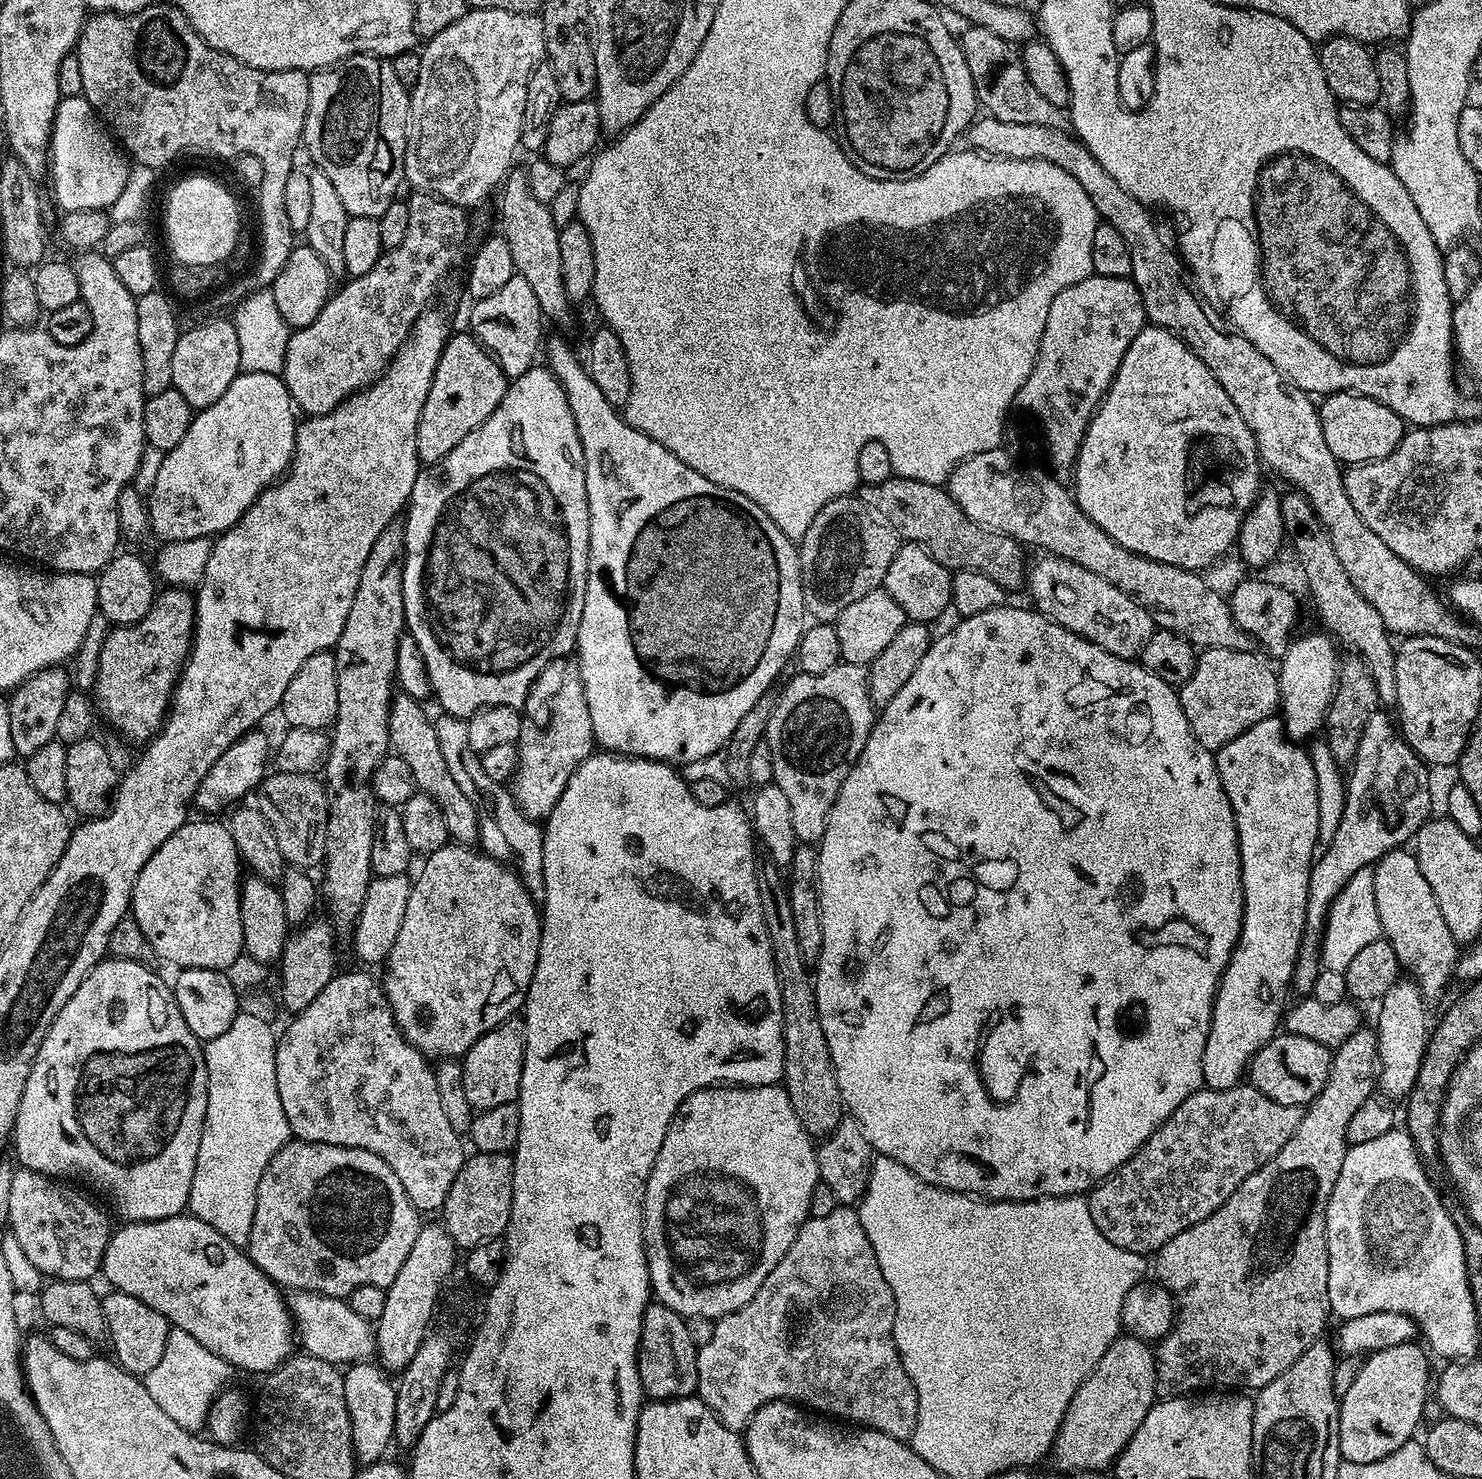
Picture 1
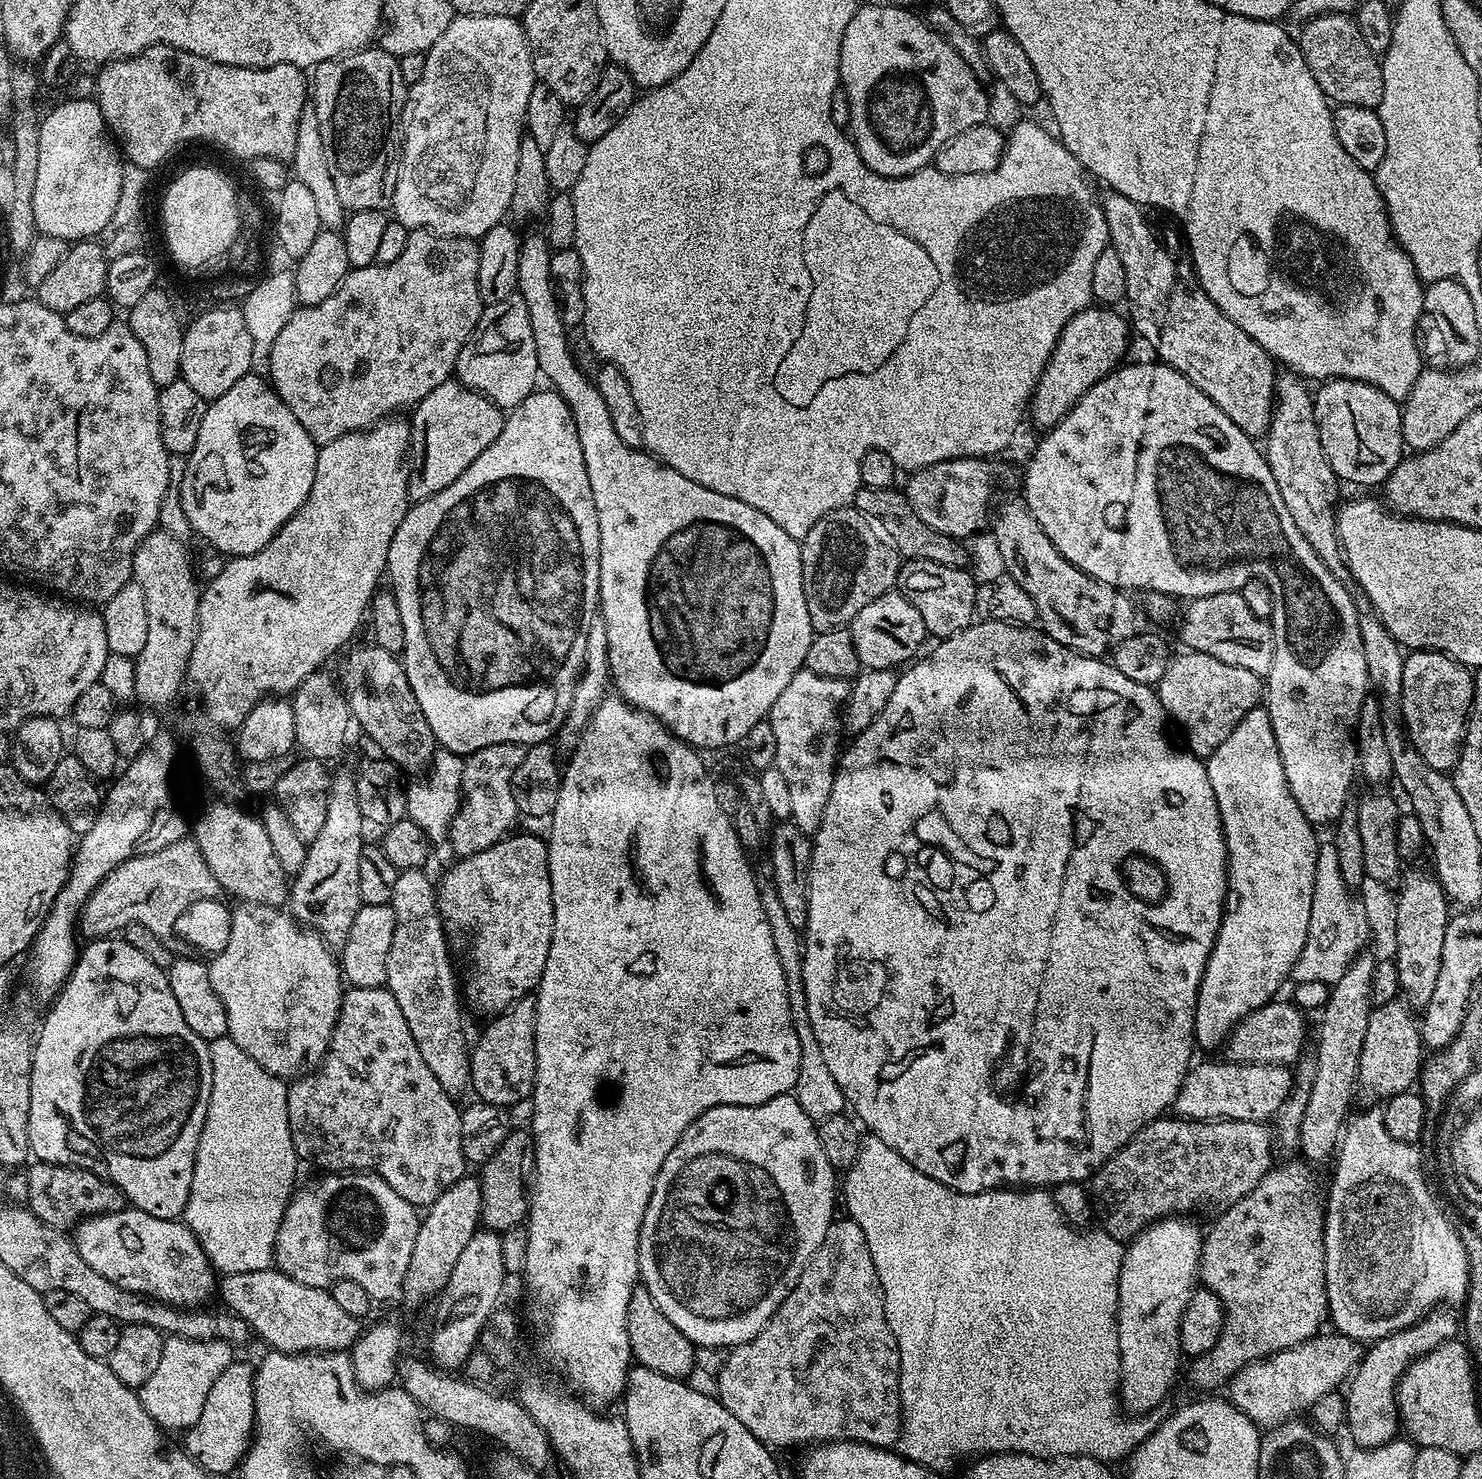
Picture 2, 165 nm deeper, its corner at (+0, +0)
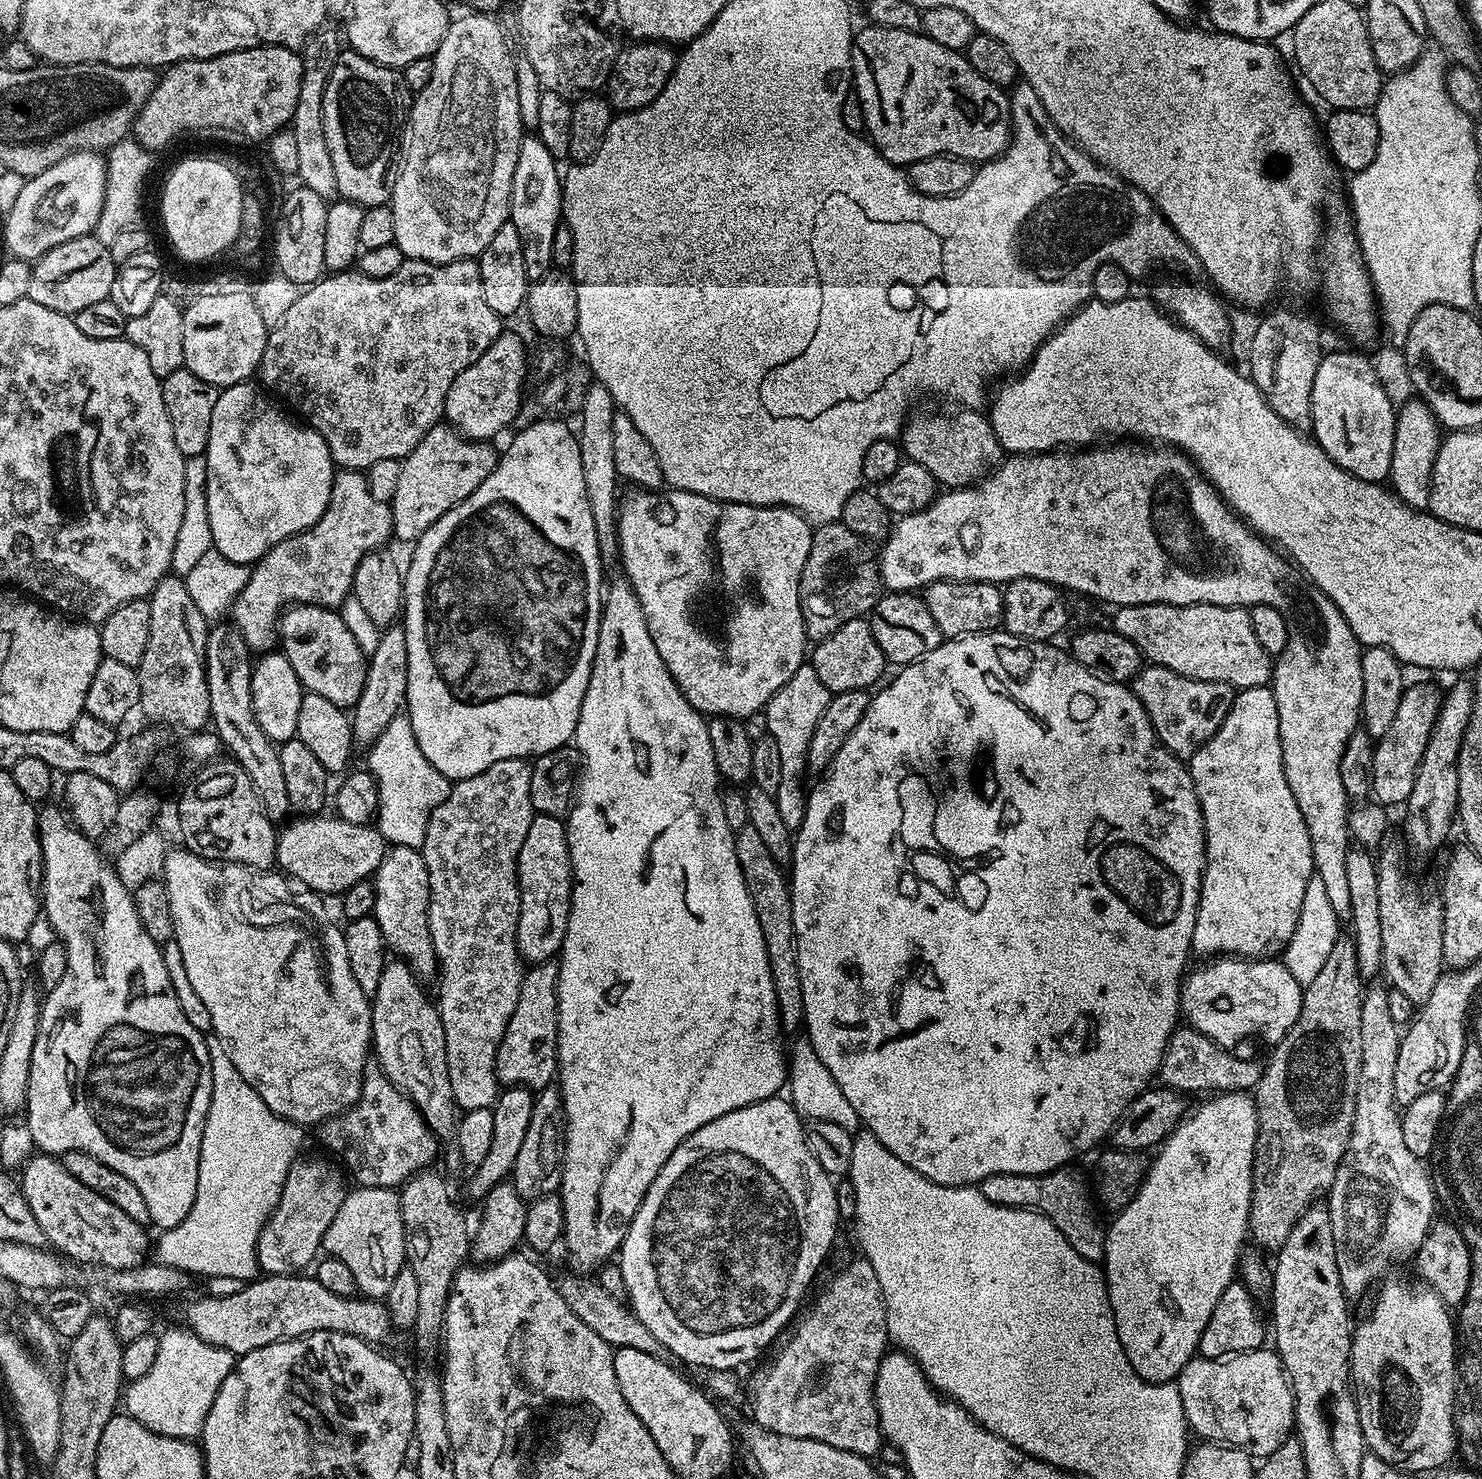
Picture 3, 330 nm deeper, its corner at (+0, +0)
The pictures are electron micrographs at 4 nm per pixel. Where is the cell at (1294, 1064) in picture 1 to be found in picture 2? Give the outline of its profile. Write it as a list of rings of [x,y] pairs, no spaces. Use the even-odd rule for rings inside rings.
[[[1223,1062],[1224,1064],[1199,1064],[1193,1063],[1189,1067],[1188,1073],[1184,1075],[1182,1086],[1178,1090],[1176,1100],[1173,1101],[1171,1111],[1181,1120],[1241,1120],[1242,1122],[1268,1122],[1275,1117],[1276,1112],[1286,1102],[1286,1098],[1292,1095],[1294,1087],[1294,1072],[1291,1067],[1283,1064],[1233,1064]]]

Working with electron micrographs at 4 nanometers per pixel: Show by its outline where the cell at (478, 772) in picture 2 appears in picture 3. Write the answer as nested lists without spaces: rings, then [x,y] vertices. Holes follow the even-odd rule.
[[[506,758],[502,762],[494,762],[482,774],[474,774],[474,778],[455,781],[449,790],[449,796],[430,814],[429,825],[426,826],[425,842],[422,855],[426,862],[428,881],[430,882],[430,898],[428,899],[428,921],[430,922],[430,938],[434,942],[434,954],[440,980],[440,1000],[438,1007],[442,1018],[442,1030],[446,1038],[446,1066],[450,1074],[450,1090],[457,1109],[469,1112],[479,1108],[491,1108],[496,1103],[498,1081],[496,1079],[496,1055],[498,1046],[506,1034],[506,1026],[510,1022],[510,1014],[514,1014],[514,1006],[518,1006],[518,990],[522,986],[526,968],[522,963],[520,951],[516,948],[516,927],[520,913],[520,884],[516,881],[516,859],[518,850],[522,850],[522,842],[526,842],[526,830],[530,830],[530,822],[534,815],[530,802],[530,774],[532,764],[527,759]]]

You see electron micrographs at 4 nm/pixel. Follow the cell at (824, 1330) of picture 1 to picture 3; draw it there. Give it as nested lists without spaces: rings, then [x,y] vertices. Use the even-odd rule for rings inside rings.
[[[863,1258],[852,1260],[824,1289],[820,1292],[820,1297],[812,1304],[812,1309],[799,1317],[798,1323],[791,1329],[792,1337],[780,1348],[780,1353],[765,1366],[761,1372],[756,1372],[752,1376],[752,1414],[751,1419],[760,1424],[767,1431],[774,1431],[775,1434],[790,1435],[793,1438],[817,1439],[818,1442],[830,1444],[837,1447],[838,1450],[852,1451],[856,1455],[872,1458],[876,1452],[879,1453],[882,1448],[882,1437],[880,1435],[880,1423],[876,1413],[876,1395],[874,1386],[876,1385],[876,1375],[878,1366],[882,1362],[884,1353],[890,1344],[888,1327],[886,1326],[886,1314],[884,1313],[884,1295],[878,1286],[878,1274],[875,1273],[874,1266]]]

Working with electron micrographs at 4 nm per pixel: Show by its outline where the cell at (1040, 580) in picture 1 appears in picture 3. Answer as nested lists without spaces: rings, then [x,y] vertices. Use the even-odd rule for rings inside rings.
[[[980,410],[956,411],[960,412],[913,411],[898,437],[903,455],[913,464],[926,466],[937,485],[948,490],[976,483],[1002,460],[1002,449],[987,415]]]

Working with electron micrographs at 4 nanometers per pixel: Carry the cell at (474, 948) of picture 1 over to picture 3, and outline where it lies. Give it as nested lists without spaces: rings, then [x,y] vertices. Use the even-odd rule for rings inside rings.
[[[533,815],[526,842],[518,850],[516,881],[520,884],[520,913],[516,948],[532,964],[553,959],[564,945],[572,901],[572,863],[568,853],[568,830],[564,820]]]

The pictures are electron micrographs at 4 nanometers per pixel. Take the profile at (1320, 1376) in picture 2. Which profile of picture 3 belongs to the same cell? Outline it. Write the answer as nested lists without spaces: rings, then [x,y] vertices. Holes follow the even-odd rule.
[[[1261,1346],[1259,1348],[1251,1348],[1248,1352],[1222,1354],[1222,1358],[1206,1358],[1205,1356],[1197,1355],[1195,1358],[1189,1359],[1188,1365],[1180,1371],[1180,1375],[1176,1377],[1174,1383],[1182,1398],[1182,1410],[1184,1411],[1185,1420],[1188,1422],[1188,1427],[1195,1435],[1196,1432],[1200,1435],[1199,1439],[1201,1441],[1213,1444],[1227,1444],[1234,1448],[1243,1448],[1251,1453],[1253,1457],[1265,1458],[1274,1454],[1274,1450],[1278,1450],[1293,1435],[1296,1423],[1296,1399],[1292,1393],[1288,1374],[1284,1371],[1284,1364],[1280,1361],[1280,1356],[1277,1352],[1271,1347]]]

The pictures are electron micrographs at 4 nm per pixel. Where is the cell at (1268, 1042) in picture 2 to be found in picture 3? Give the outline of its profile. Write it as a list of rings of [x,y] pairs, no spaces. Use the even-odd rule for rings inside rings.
[[[1187,1026],[1177,1027],[1164,1051],[1160,1063],[1159,1079],[1167,1087],[1181,1093],[1204,1092],[1203,1094],[1219,1094],[1221,1092],[1248,1092],[1255,1089],[1260,1081],[1261,1065],[1252,1060],[1243,1060],[1235,1056],[1235,1051],[1215,1044],[1206,1034]]]

